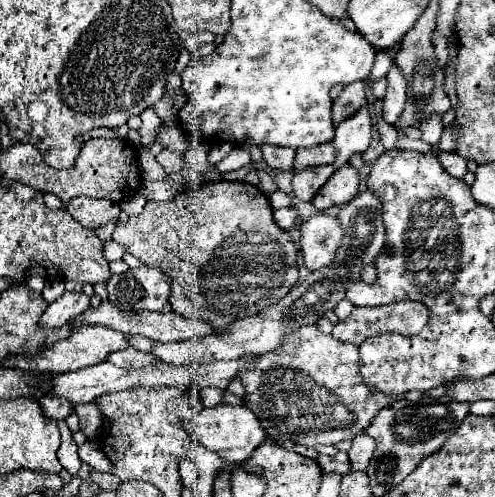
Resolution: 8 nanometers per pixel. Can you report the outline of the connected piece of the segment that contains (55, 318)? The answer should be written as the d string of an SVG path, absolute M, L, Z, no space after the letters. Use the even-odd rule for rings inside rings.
M65 291L61 299L53 301L39 319L41 327L57 329L79 317L83 311L89 309L89 297L85 293L69 293Z

